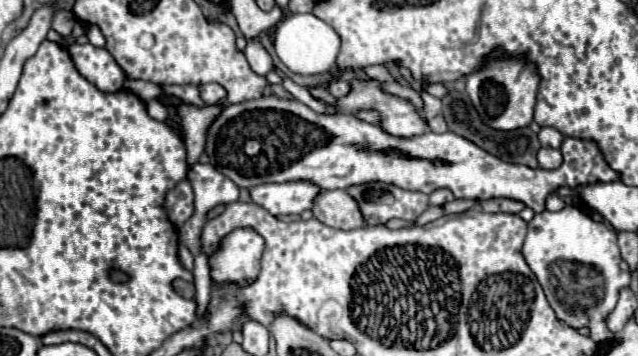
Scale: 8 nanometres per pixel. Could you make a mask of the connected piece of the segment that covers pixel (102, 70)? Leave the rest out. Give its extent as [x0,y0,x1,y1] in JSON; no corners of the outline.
[68,43,126,91]

